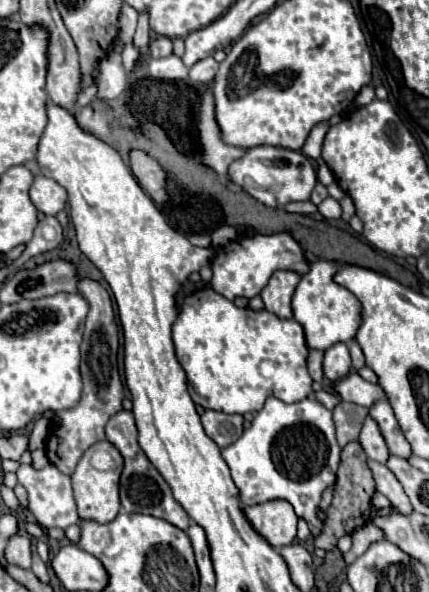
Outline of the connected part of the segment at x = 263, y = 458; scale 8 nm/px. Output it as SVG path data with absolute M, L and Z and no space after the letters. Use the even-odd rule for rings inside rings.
M267 398L267 404L263 406L261 412L257 412L253 424L243 432L243 436L235 444L223 448L221 454L231 470L235 486L241 492L243 506L255 506L267 500L287 500L293 504L297 516L307 520L313 536L321 534L323 522L317 518L317 508L325 488L335 484L335 474L341 454L341 448L335 440L335 426L331 412L321 402L317 402L315 398L305 398L295 404L285 404L277 398Z

